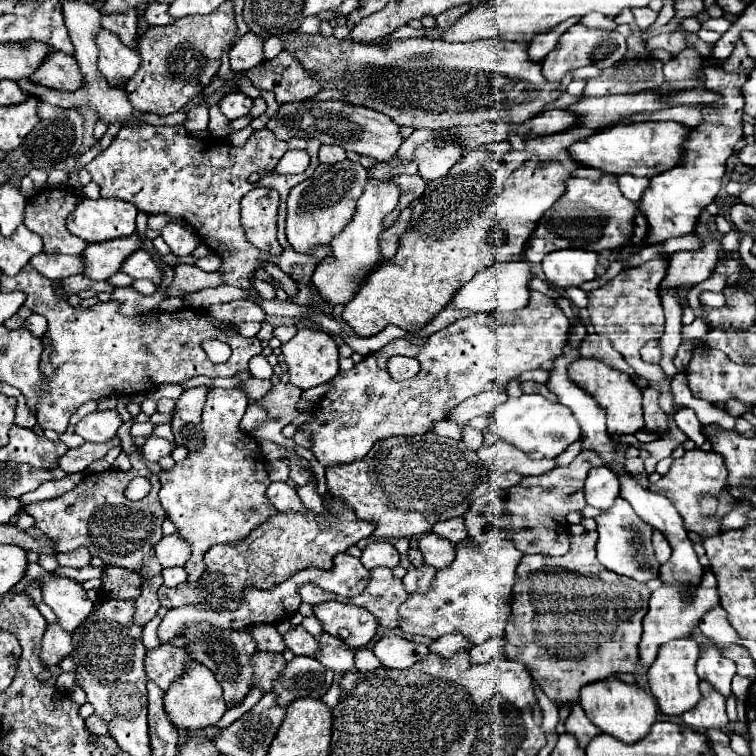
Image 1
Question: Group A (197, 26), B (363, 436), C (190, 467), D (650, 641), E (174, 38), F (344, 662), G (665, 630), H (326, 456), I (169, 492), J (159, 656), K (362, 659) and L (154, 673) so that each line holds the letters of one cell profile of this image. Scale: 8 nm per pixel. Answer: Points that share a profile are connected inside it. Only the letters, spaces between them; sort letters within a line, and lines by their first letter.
A E
B H
C I
D G
F
J L
K

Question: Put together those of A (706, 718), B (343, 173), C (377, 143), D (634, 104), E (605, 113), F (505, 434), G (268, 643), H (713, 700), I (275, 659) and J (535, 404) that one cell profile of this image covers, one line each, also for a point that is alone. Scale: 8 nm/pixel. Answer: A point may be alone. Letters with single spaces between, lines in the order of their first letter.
A H
B
C
D E
F J
G
I

